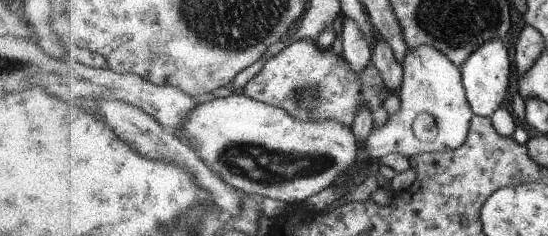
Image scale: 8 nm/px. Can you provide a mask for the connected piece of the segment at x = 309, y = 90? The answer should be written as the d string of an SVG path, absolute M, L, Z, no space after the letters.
M302 38L294 44L282 49L278 55L271 58L264 68L247 84L245 93L254 100L284 108L294 118L301 121L322 122L322 120L334 120L342 122L352 128L356 108L364 102L372 110L373 126L384 124L390 114L386 112L382 101L390 91L385 86L378 69L373 65L367 65L358 78L346 58L344 52L338 56L333 46L328 50L320 50L316 46L318 38Z

